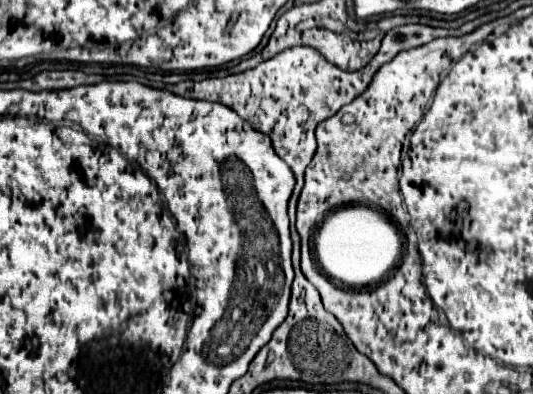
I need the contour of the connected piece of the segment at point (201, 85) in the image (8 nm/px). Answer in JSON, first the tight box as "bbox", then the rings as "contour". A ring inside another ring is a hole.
{"bbox":[167,24,465,196],"contour":[[[405,24],[393,28],[381,44],[381,50],[369,62],[365,68],[357,72],[345,72],[337,68],[335,64],[327,62],[325,56],[307,46],[299,48],[285,48],[271,60],[261,62],[257,68],[231,74],[225,78],[207,78],[201,82],[179,82],[175,86],[167,86],[171,92],[185,96],[185,98],[195,98],[195,100],[209,100],[209,102],[223,102],[225,106],[231,106],[245,122],[249,122],[253,128],[265,132],[273,140],[273,148],[279,152],[279,156],[289,164],[297,178],[295,186],[295,196],[303,188],[303,172],[307,164],[311,162],[317,140],[315,140],[315,128],[319,122],[325,118],[333,116],[341,106],[353,102],[365,88],[371,84],[375,72],[385,64],[391,62],[401,50],[409,50],[415,46],[421,46],[433,38],[439,36],[461,36],[465,34],[463,28],[459,30],[447,30],[447,28],[431,28],[425,24]]]}

